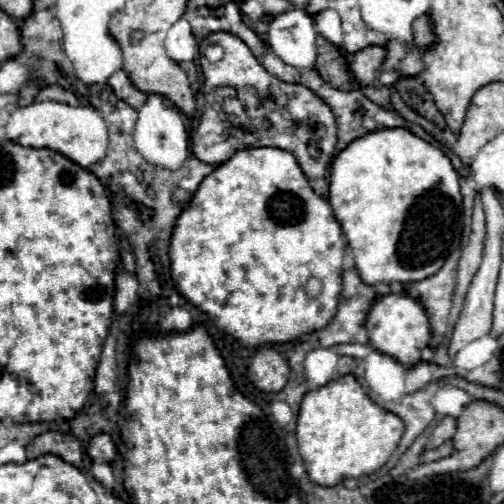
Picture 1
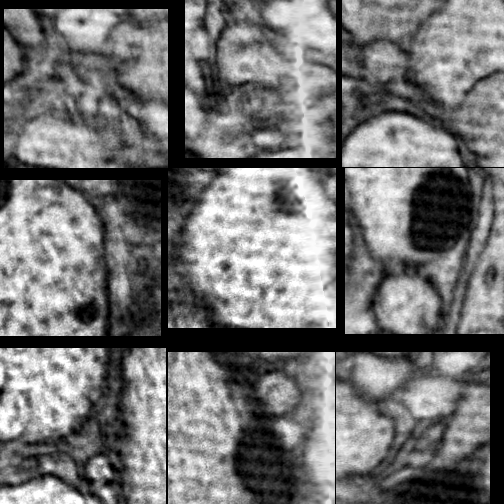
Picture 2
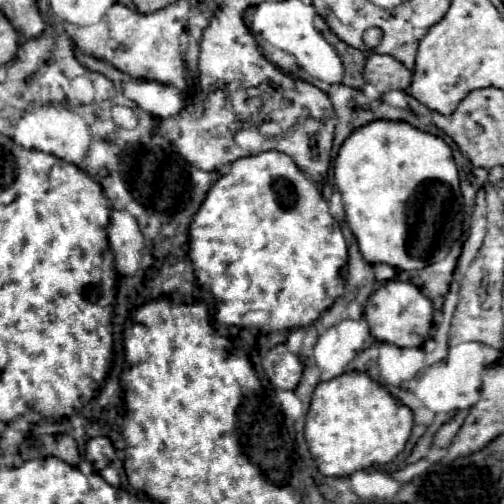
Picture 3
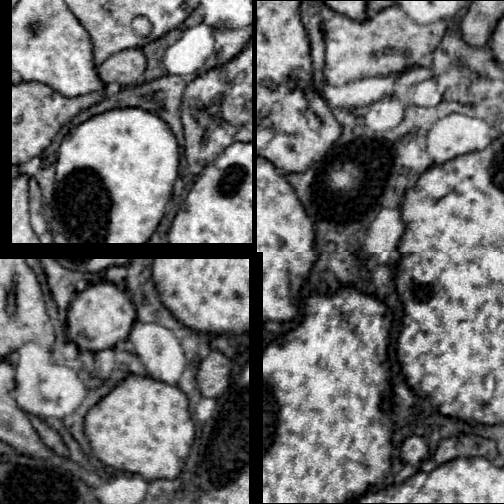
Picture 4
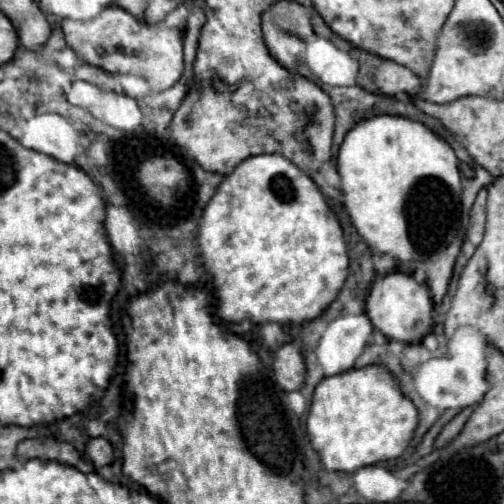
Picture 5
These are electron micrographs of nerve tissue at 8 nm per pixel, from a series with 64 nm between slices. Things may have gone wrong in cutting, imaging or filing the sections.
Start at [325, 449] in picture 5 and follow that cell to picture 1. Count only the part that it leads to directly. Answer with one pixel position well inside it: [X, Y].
[342, 435]

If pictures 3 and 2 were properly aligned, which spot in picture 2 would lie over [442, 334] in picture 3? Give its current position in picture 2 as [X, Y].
[450, 322]

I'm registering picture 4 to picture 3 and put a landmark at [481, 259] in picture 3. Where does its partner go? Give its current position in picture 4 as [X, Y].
[19, 266]

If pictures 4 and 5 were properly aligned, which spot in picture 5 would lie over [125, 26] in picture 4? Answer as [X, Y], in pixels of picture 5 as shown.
[390, 36]

